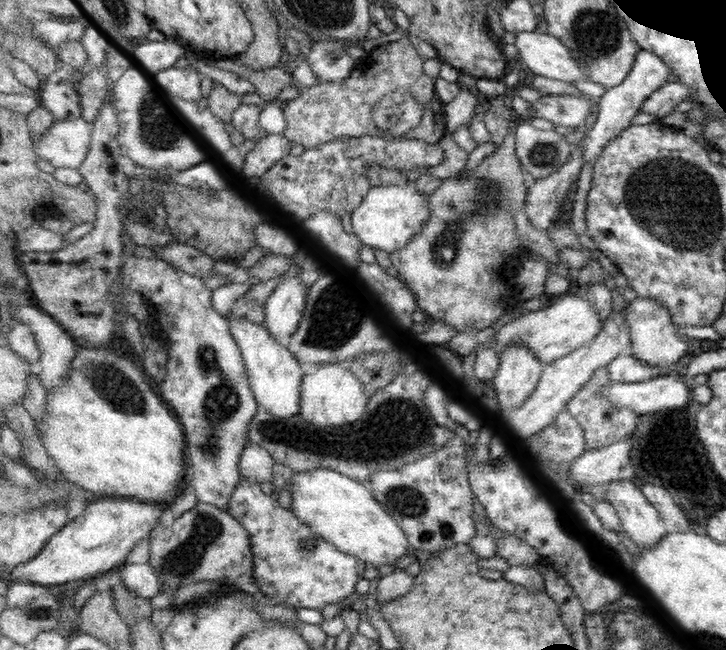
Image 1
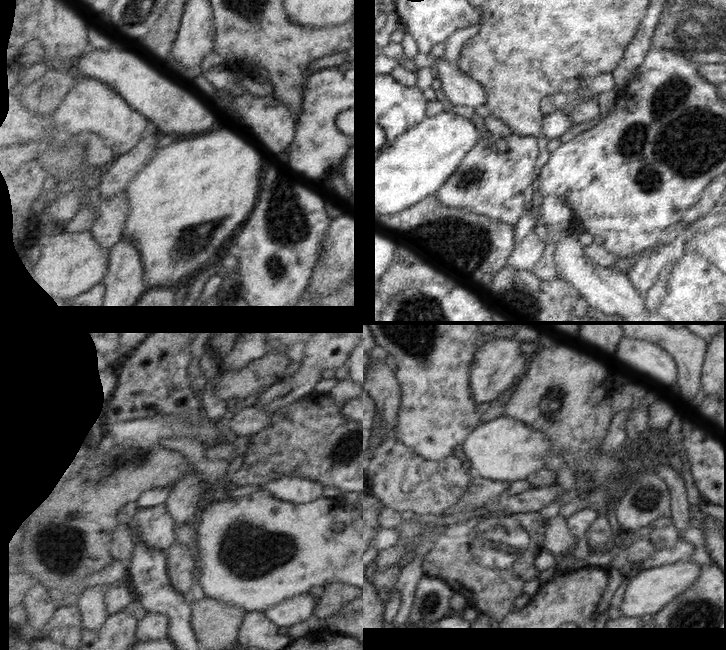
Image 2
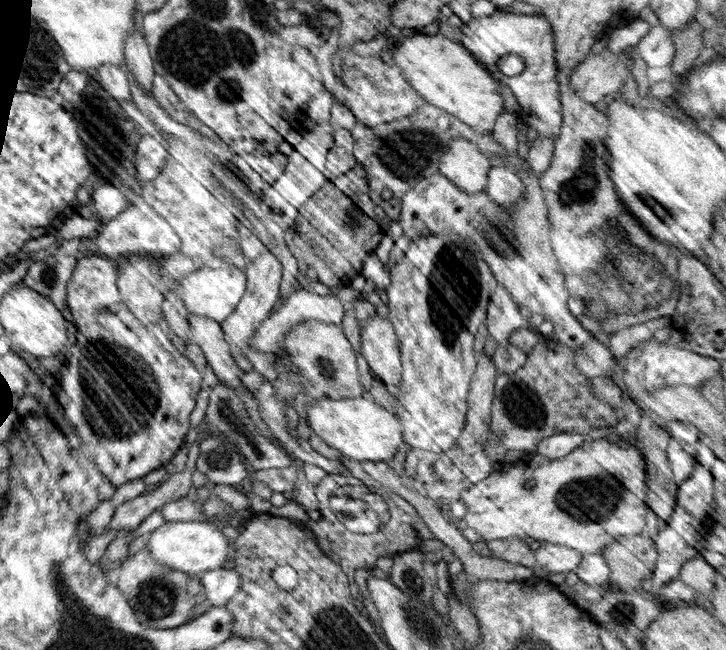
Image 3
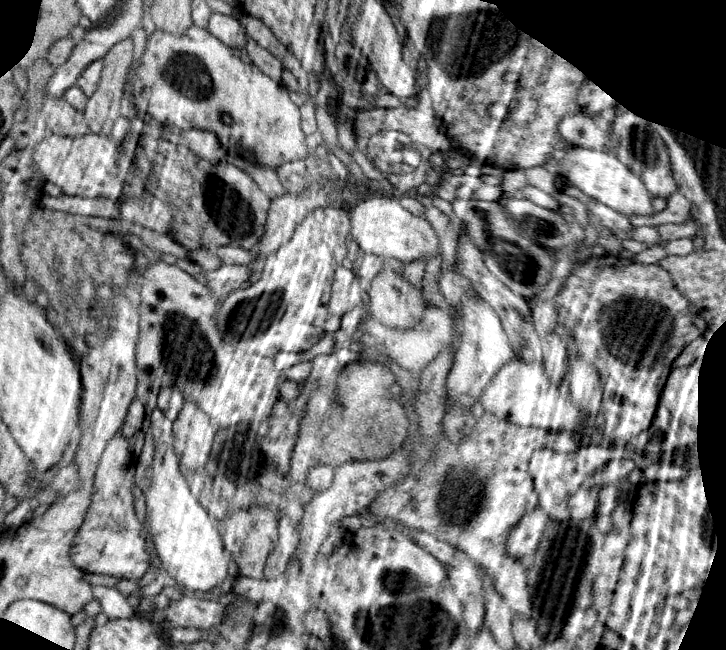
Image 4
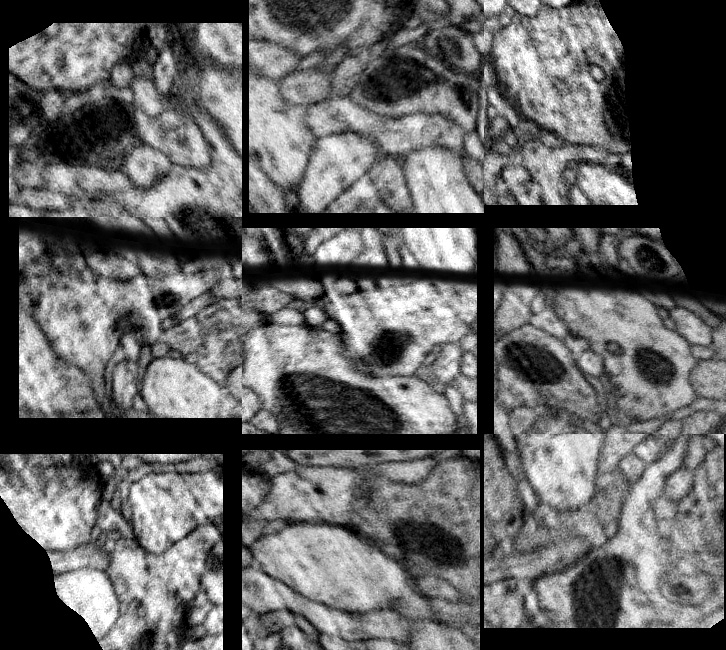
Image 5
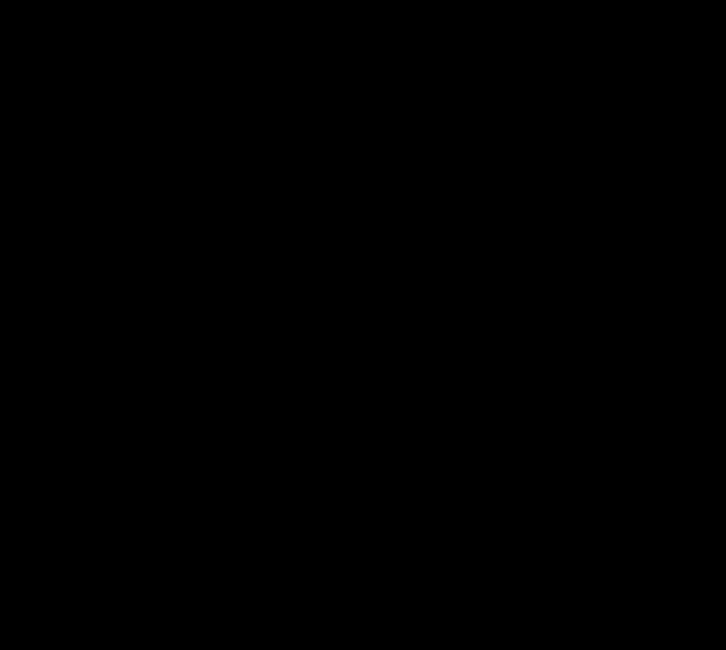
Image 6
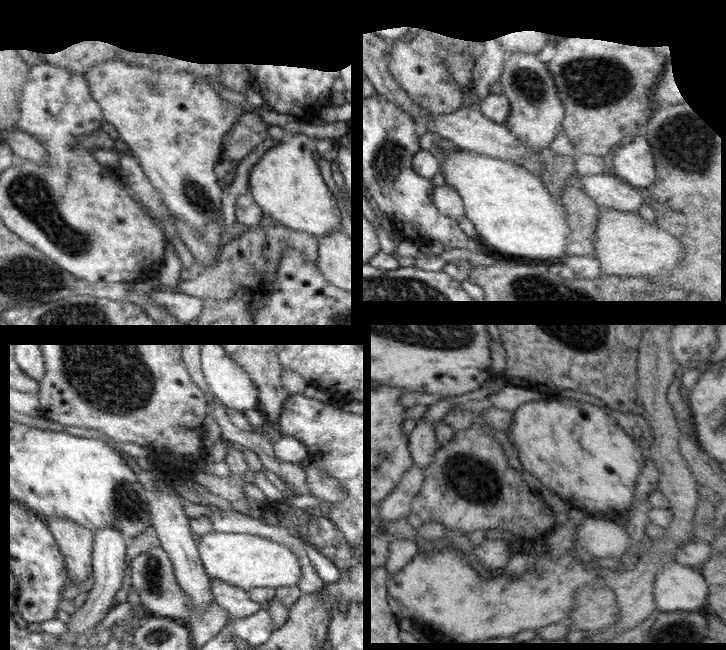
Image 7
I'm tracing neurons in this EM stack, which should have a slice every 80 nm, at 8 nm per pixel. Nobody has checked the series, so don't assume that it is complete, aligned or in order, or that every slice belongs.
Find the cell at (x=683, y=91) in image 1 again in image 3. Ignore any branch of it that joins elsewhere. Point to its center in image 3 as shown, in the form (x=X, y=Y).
(x=178, y=486)

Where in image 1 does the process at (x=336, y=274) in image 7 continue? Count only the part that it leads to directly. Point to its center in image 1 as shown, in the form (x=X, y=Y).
(x=329, y=398)

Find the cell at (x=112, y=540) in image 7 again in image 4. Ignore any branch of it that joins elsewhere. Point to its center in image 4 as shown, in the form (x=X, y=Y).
(x=556, y=362)

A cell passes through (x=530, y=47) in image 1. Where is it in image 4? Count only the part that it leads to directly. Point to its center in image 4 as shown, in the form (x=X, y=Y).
(x=593, y=171)

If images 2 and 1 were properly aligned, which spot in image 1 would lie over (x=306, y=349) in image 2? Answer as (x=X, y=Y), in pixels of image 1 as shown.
(x=226, y=313)

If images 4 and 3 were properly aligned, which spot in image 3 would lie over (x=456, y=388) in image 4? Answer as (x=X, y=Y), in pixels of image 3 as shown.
(x=264, y=289)

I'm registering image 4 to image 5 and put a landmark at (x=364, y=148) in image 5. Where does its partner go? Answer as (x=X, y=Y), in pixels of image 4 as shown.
(x=479, y=301)

